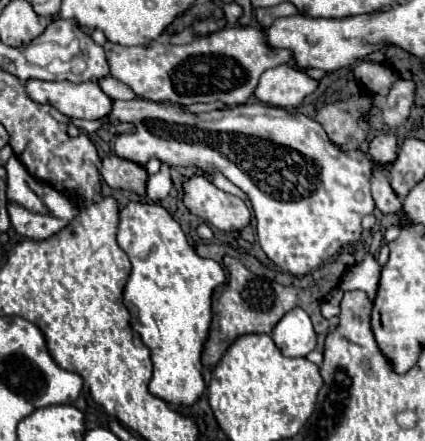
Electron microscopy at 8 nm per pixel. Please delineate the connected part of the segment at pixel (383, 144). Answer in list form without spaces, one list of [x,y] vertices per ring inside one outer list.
[[[395,135],[375,137],[369,145],[369,155],[383,165],[391,165],[397,159],[397,137]]]

